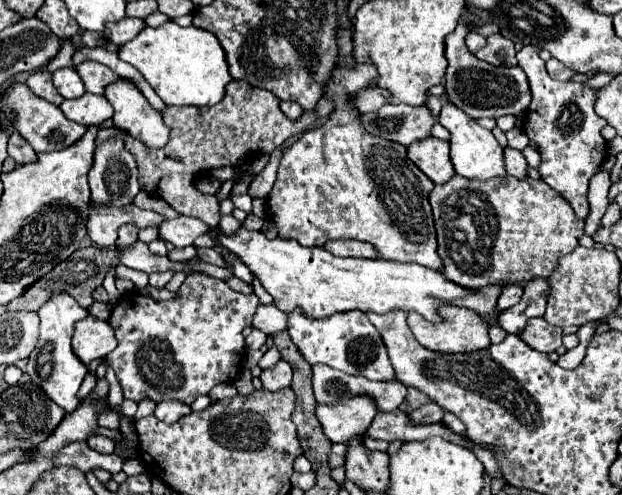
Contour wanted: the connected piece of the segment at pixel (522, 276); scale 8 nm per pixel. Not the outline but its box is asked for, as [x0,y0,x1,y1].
[428,175,584,289]

